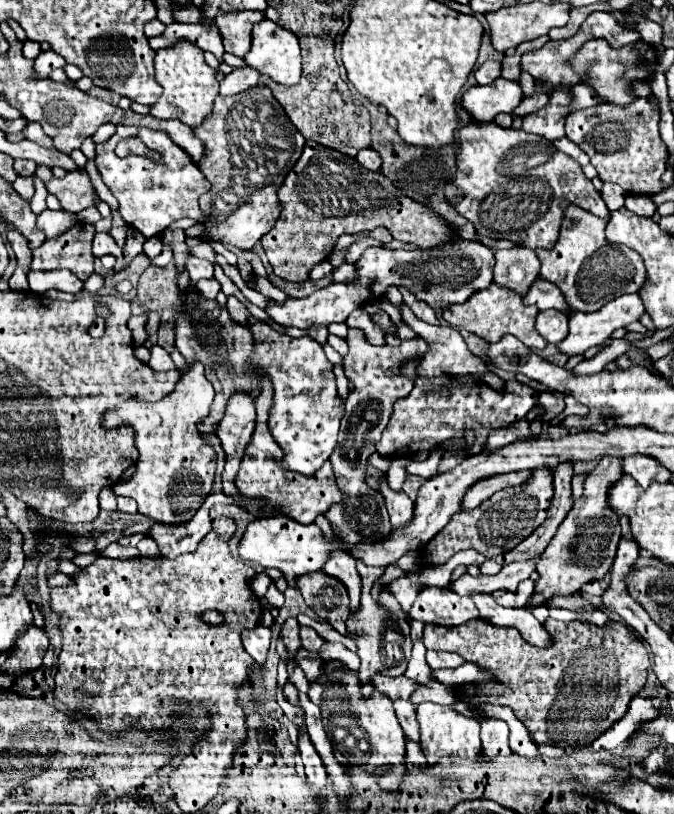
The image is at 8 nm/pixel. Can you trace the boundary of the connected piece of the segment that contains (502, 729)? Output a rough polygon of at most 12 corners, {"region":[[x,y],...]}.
{"region":[[483,719],[483,755],[509,755],[509,727]]}

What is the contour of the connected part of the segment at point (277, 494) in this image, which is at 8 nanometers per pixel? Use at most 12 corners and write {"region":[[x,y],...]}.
{"region":[[271,385],[235,485],[263,501],[259,517],[311,525],[341,501],[331,461],[315,477],[287,473],[267,429]]}

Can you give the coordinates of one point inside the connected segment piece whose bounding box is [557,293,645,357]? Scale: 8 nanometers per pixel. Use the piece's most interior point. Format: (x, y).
(586, 330)

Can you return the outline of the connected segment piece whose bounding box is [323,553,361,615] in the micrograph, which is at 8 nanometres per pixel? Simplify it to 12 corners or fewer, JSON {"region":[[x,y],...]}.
{"region":[[331,553],[325,575],[339,579],[349,593],[349,611],[357,613],[361,577],[355,559]]}

